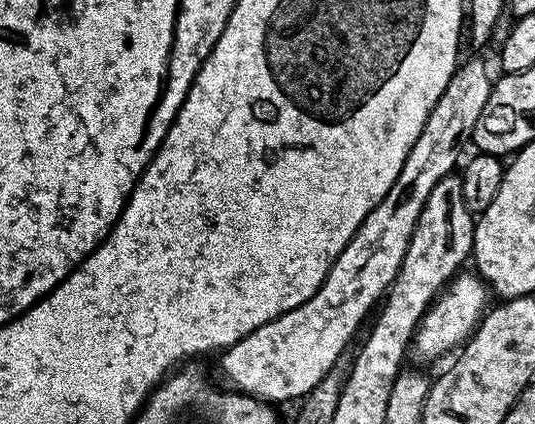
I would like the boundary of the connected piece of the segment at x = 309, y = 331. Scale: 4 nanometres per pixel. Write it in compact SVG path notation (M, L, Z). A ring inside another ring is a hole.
M469 61L466 65L464 62L458 68L439 103L435 103L423 131L419 131L419 139L415 139L407 159L403 159L403 167L395 183L391 183L391 191L387 191L367 219L363 219L347 247L343 247L335 259L319 291L299 307L251 331L251 335L239 339L220 354L221 369L234 390L270 403L296 402L331 371L335 359L350 348L349 340L356 335L361 320L365 316L368 318L388 293L403 263L403 255L407 255L407 243L411 243L427 195L435 191L435 183L458 168L462 160L461 148L473 136L479 114L493 90L493 82L488 67L481 61Z

